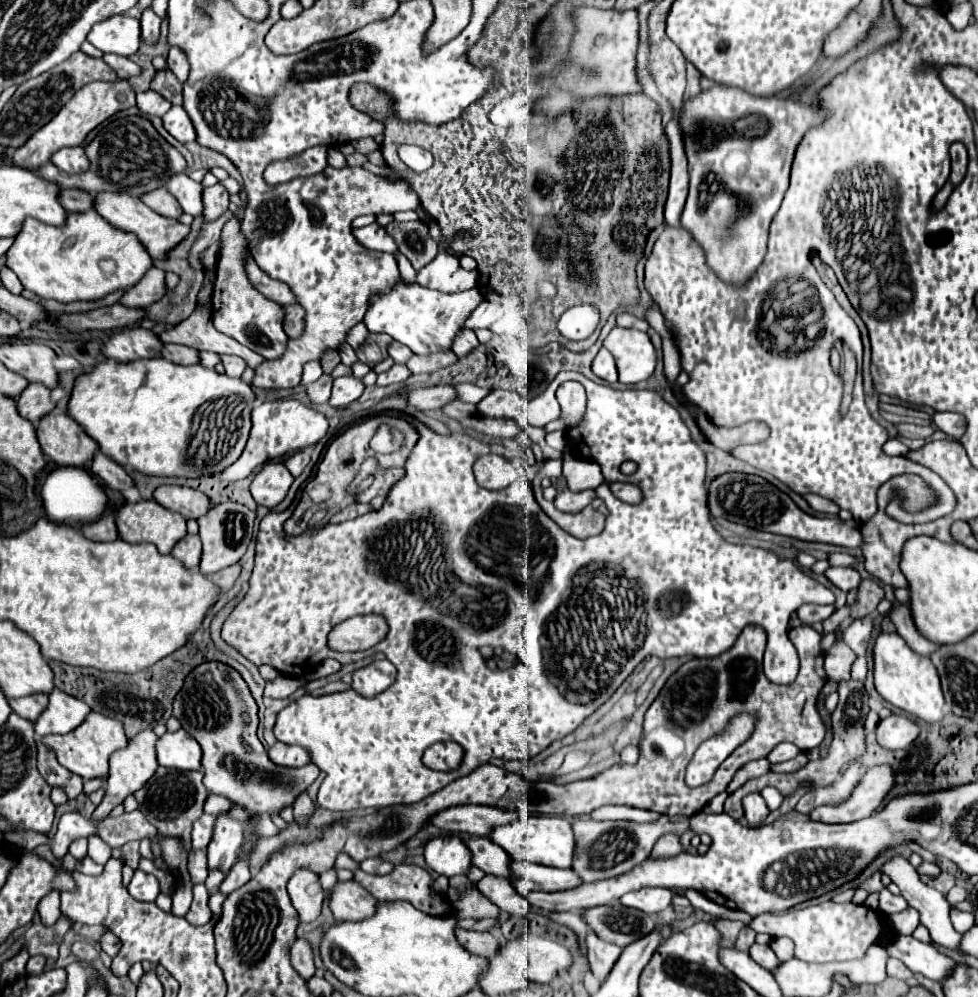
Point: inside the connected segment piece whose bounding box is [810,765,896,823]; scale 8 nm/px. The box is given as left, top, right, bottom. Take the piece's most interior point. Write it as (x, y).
(876, 784)

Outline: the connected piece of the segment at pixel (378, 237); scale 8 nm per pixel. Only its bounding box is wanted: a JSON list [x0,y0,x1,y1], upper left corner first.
[354,223,396,253]

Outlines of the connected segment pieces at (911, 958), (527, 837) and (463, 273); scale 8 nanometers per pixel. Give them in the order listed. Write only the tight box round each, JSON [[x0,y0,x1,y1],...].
[[886,935,956,981],[488,817,574,867],[419,253,478,293]]

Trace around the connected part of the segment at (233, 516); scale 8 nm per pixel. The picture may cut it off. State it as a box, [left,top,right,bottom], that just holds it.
[198,501,256,575]

